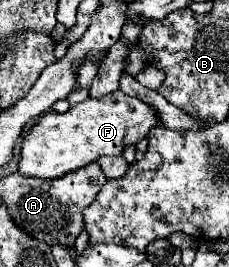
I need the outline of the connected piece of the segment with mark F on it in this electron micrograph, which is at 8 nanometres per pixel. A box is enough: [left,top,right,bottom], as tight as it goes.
[18,90,158,180]

